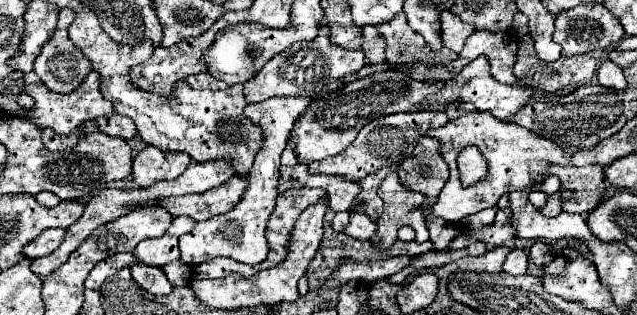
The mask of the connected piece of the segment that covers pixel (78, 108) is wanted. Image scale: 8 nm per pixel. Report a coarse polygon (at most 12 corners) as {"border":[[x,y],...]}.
{"border":[[94,70],[70,94],[26,86],[30,120],[70,134],[84,120],[106,116],[112,104]]}

